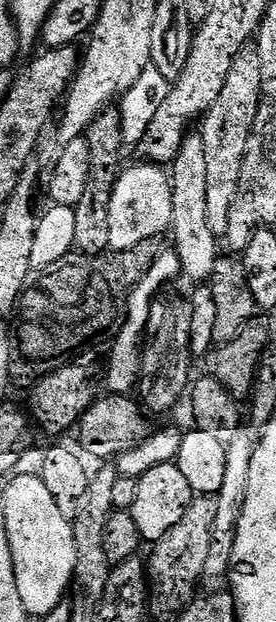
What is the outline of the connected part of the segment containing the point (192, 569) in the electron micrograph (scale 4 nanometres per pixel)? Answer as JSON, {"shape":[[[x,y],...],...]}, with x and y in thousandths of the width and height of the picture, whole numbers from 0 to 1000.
{"shape":[[[710,797],[703,807],[670,820],[670,833],[598,865],[583,865],[558,876],[540,913],[540,932],[598,950],[620,952],[634,965],[674,966],[696,957],[692,939],[739,931],[743,902],[754,899],[757,875],[772,867],[775,839],[786,831],[786,804],[775,797]]]}

